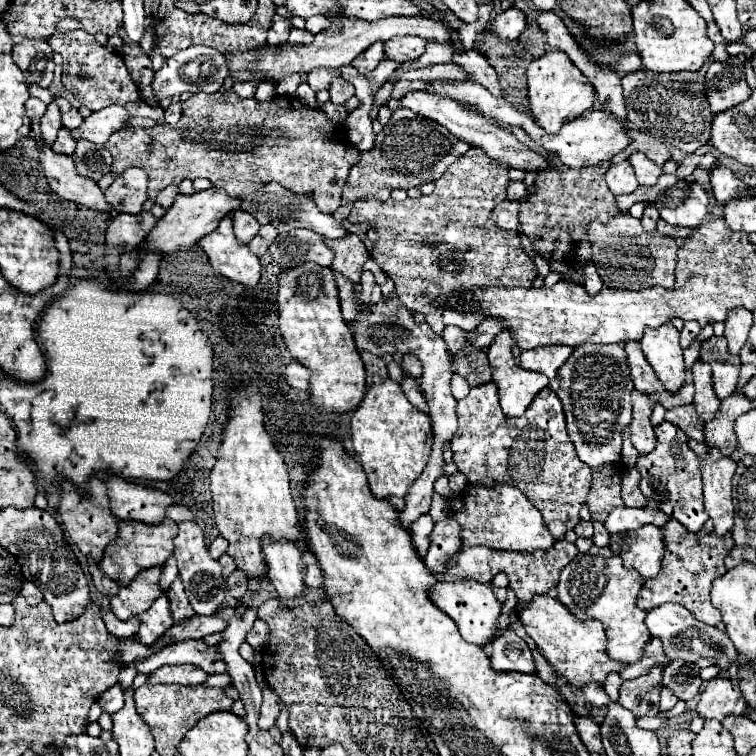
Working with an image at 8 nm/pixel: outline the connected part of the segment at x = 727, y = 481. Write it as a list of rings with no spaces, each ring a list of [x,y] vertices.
[[[689,441],[689,447],[699,455],[703,477],[703,503],[705,513],[715,525],[715,535],[721,537],[733,529],[735,509],[731,499],[731,479],[735,473],[735,461],[719,453],[719,449],[697,449],[697,441]]]

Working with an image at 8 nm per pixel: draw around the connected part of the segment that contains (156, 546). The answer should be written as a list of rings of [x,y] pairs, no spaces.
[[[165,519],[159,525],[145,525],[145,523],[137,523],[137,521],[121,521],[117,537],[107,545],[107,549],[103,553],[101,569],[111,579],[127,585],[141,569],[165,565],[165,561],[173,555],[175,535],[177,535],[177,523],[171,521],[171,519]]]

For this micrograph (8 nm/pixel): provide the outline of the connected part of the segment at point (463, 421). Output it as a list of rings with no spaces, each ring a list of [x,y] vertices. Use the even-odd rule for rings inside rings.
[[[491,381],[473,387],[471,393],[457,403],[457,415],[459,429],[451,439],[453,461],[471,483],[483,487],[505,483],[521,489],[541,511],[555,539],[561,539],[579,523],[579,509],[591,487],[591,469],[579,461],[567,437],[563,405],[551,389],[545,387],[539,391],[525,415],[509,419],[501,411],[497,385]]]

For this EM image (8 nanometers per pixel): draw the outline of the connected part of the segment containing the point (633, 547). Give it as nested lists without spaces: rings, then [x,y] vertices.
[[[643,525],[637,531],[613,533],[609,549],[623,559],[625,569],[635,569],[645,579],[659,573],[665,551],[663,537],[655,525]]]

